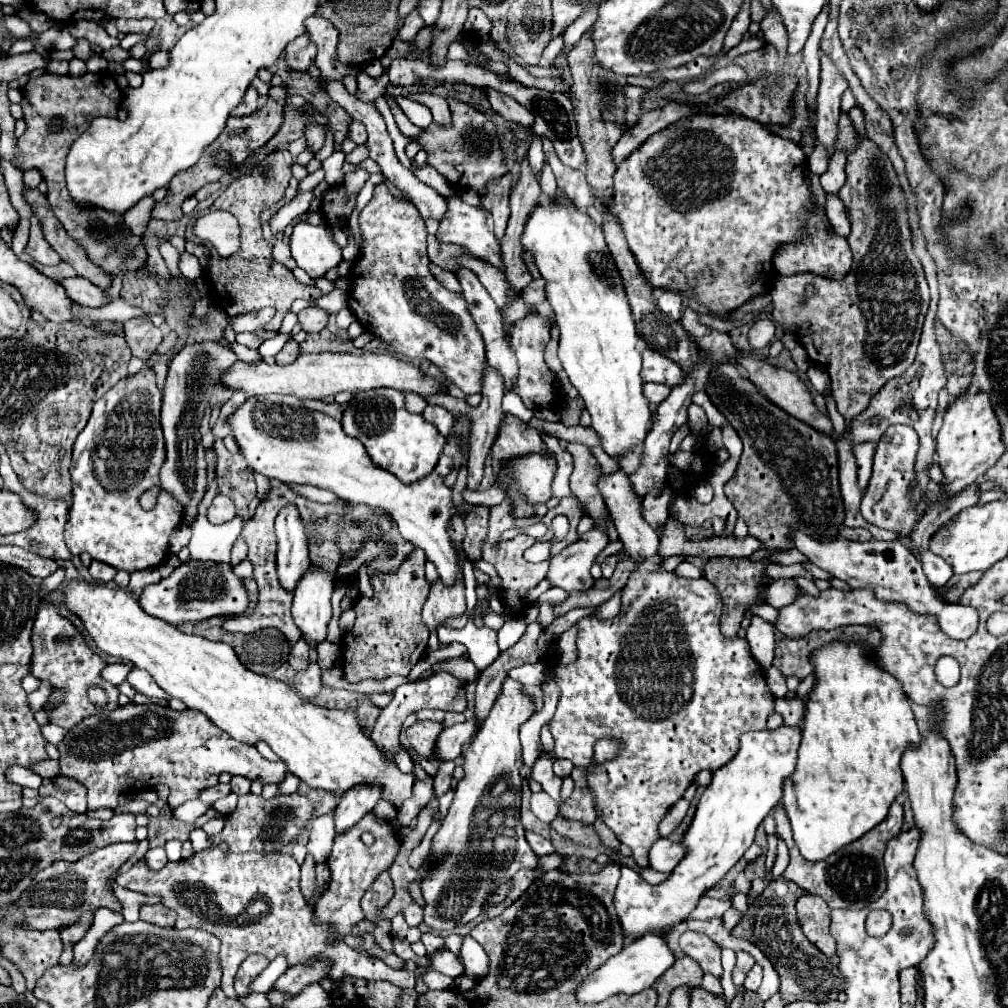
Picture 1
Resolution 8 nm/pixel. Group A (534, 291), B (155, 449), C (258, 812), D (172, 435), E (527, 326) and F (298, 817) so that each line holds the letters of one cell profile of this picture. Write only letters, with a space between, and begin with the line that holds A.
A
B
C F
D
E

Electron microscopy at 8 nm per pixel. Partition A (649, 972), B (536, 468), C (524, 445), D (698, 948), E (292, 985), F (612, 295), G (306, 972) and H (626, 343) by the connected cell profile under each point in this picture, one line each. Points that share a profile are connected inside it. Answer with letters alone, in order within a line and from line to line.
A
B
C
D
E G
F H

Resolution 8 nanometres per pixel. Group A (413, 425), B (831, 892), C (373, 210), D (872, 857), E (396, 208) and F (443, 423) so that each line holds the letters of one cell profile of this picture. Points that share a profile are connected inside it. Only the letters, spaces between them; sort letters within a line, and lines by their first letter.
A
B D
C E
F

